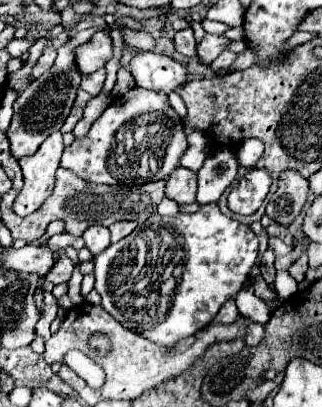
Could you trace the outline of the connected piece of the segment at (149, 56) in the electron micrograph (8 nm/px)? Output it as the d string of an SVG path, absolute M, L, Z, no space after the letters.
M138 53L130 63L130 73L136 85L158 93L170 93L188 81L186 67L160 53Z

